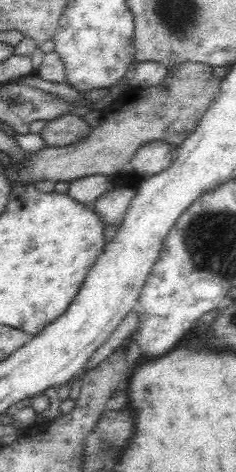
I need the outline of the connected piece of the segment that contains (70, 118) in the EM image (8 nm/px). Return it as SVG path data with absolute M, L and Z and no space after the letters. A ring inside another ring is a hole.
M66 114L47 121L39 134L46 146L64 147L80 141L89 131L82 116Z

